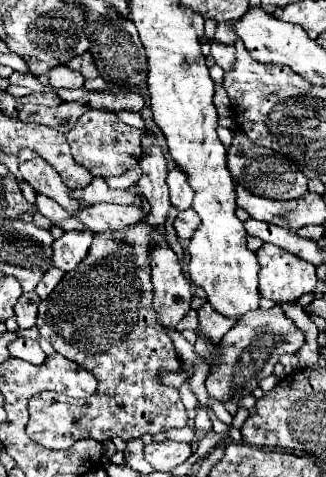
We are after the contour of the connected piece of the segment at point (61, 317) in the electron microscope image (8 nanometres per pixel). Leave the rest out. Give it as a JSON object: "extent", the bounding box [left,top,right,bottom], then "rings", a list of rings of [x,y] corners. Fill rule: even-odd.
{"extent":[26,222,188,450],"rings":[[[140,222],[126,232],[104,232],[94,234],[88,256],[78,264],[78,268],[64,274],[54,292],[38,304],[38,332],[44,336],[52,348],[92,372],[98,380],[98,390],[94,396],[80,400],[78,404],[60,404],[60,398],[32,398],[28,404],[30,420],[26,424],[26,434],[50,450],[70,448],[76,440],[92,438],[106,442],[112,438],[132,440],[144,434],[156,434],[170,428],[182,428],[188,422],[186,408],[178,396],[176,388],[166,388],[158,384],[158,372],[178,372],[182,366],[180,356],[174,350],[172,340],[168,338],[162,324],[154,316],[152,304],[152,280],[150,280],[150,232],[154,228],[148,222]]]}

